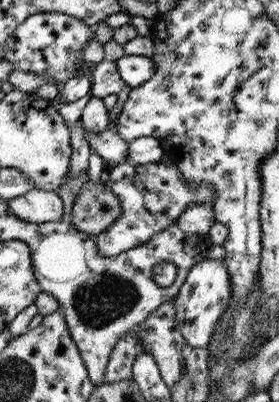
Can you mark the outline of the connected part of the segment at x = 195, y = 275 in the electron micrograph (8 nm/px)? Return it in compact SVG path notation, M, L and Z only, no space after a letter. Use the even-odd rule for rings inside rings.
M203 259L187 273L173 302L176 306L176 328L181 331L186 344L193 348L207 348L214 326L228 308L232 284L225 262L221 259Z

